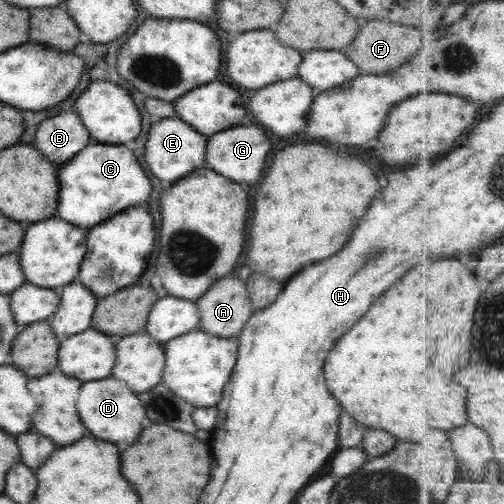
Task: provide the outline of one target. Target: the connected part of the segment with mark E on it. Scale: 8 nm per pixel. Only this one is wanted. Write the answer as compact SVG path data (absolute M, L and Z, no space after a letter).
M179 118L161 119L150 124L144 144L145 170L159 180L179 180L193 169L207 166L204 160L206 140L194 128Z

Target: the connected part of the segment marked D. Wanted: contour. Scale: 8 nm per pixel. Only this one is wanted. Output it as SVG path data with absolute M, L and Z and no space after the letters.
M111 376L101 380L82 382L80 384L76 404L79 422L86 432L89 432L95 438L99 438L99 440L105 440L105 442L111 442L111 444L119 444L121 442L121 446L123 444L133 444L135 438L141 432L141 424L146 424L146 422L141 422L146 416L145 412L143 412L143 407L142 403L139 402L138 395L131 392L127 384Z

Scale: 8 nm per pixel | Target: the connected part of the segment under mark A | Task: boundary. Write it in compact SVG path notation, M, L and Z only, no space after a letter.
M232 275L217 279L204 296L194 300L194 305L198 312L197 330L223 338L236 338L253 312L246 285Z

